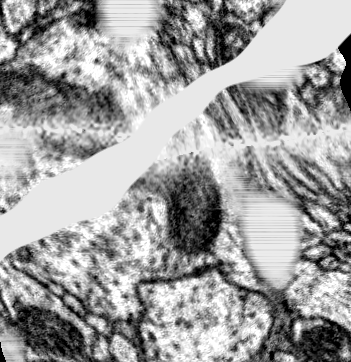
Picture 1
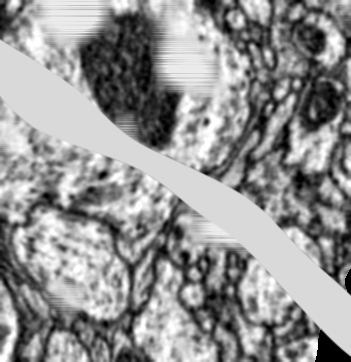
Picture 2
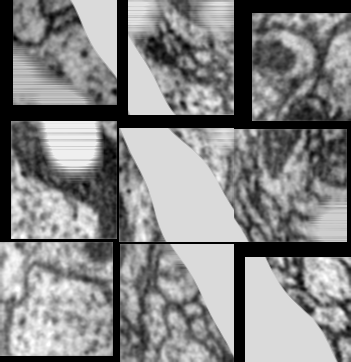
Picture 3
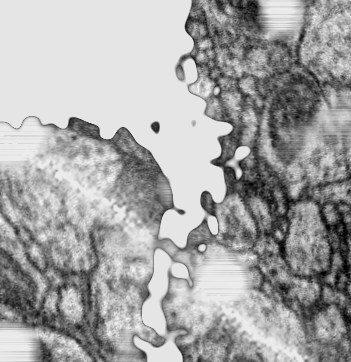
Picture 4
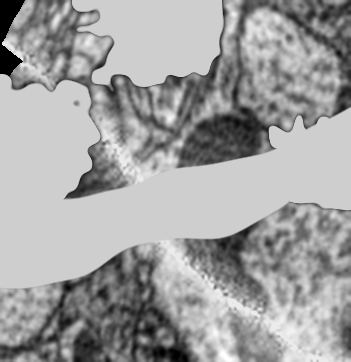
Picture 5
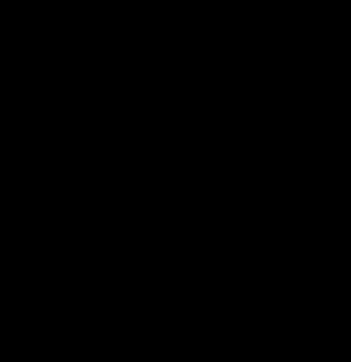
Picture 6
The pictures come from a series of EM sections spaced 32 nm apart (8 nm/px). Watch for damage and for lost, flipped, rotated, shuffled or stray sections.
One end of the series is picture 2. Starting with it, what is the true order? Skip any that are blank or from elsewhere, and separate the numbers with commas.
2, 3, 1, 4, 5

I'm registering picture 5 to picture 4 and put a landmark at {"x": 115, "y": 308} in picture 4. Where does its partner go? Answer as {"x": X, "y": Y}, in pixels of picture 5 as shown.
{"x": 321, "y": 91}

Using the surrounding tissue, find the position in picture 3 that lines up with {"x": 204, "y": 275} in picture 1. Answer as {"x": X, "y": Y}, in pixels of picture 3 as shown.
{"x": 91, "y": 287}

